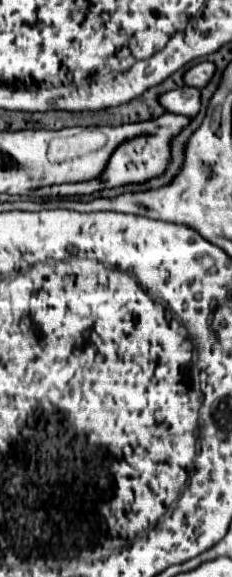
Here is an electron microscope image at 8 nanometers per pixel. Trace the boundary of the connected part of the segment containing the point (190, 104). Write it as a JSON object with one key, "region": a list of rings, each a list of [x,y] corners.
{"region":[[[184,86],[180,90],[172,90],[162,94],[160,104],[174,114],[182,114],[194,118],[200,112],[200,90],[192,86]]]}

